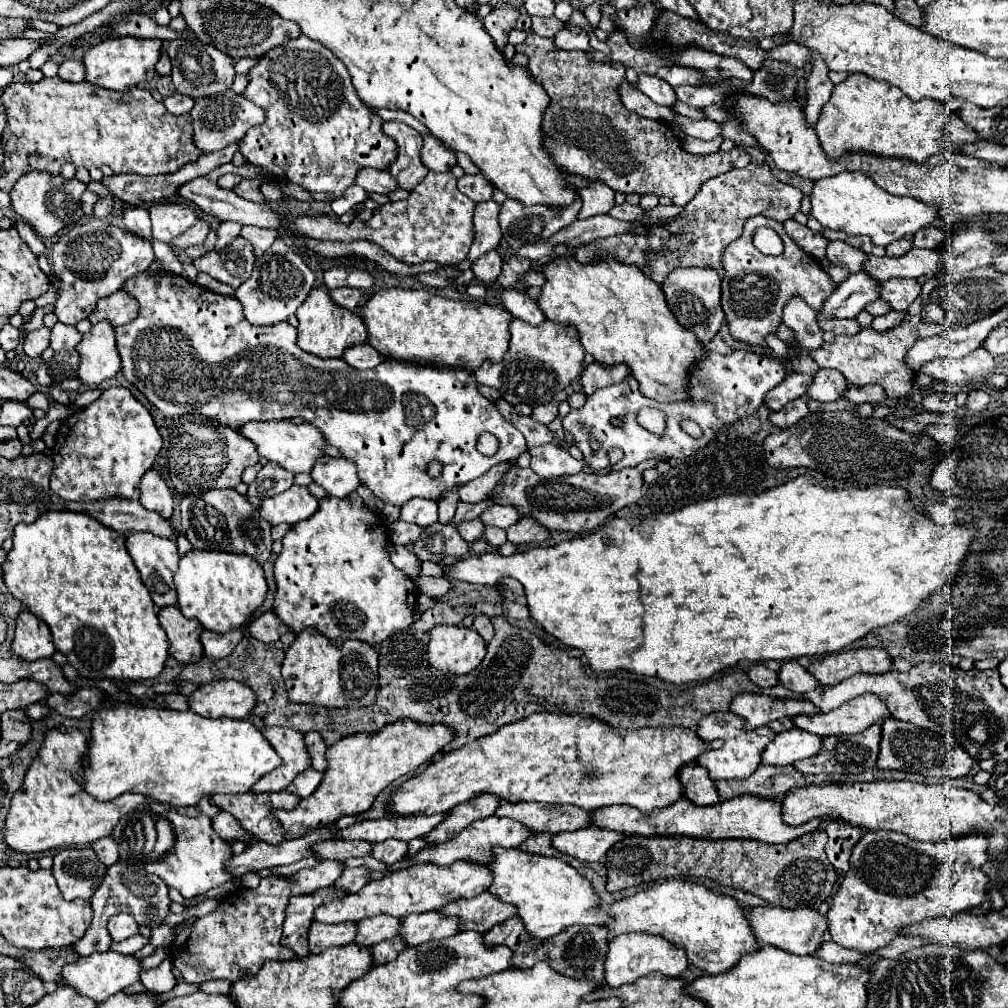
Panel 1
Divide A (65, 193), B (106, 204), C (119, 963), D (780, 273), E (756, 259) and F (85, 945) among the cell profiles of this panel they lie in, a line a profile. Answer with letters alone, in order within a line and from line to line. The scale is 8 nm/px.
A
B
C
D E
F

